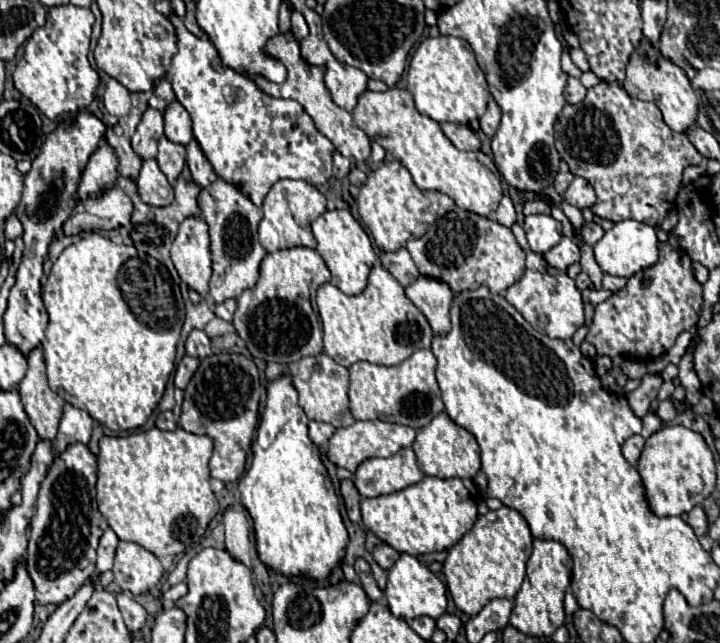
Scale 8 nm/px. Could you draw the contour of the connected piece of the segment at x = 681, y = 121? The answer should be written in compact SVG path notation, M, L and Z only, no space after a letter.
M642 40L640 46L636 48L636 52L630 56L630 62L626 66L626 80L624 80L624 90L638 100L644 102L654 102L658 104L658 108L662 110L664 122L674 130L674 132L684 132L688 130L688 126L696 124L696 116L698 116L698 94L692 90L688 76L684 74L682 68L678 68L676 64L672 64L670 60L666 60L660 50L656 46L652 46L650 42Z

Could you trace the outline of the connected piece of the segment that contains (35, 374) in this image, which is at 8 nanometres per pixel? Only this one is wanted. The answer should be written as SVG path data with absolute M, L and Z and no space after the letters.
M34 348L28 352L28 372L18 384L18 392L22 398L22 406L36 428L38 436L54 442L58 432L58 422L62 418L64 400L50 390L46 382L46 366L42 348Z

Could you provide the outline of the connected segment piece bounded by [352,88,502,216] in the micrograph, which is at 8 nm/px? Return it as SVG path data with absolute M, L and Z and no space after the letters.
M388 88L386 92L360 94L358 104L352 110L352 120L366 136L378 142L386 152L398 158L412 174L414 184L420 190L436 190L448 194L458 208L472 210L480 216L492 216L502 198L500 174L494 162L484 152L458 150L440 130L440 124L420 114L414 108L412 94L400 88Z

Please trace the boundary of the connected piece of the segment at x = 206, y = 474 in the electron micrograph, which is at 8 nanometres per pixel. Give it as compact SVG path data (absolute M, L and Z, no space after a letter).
M150 428L128 436L102 436L98 454L98 510L108 520L108 526L120 540L136 542L150 550L154 556L176 556L186 548L198 544L218 512L218 500L210 490L210 468L212 440L208 436L196 436L182 428L164 432Z

